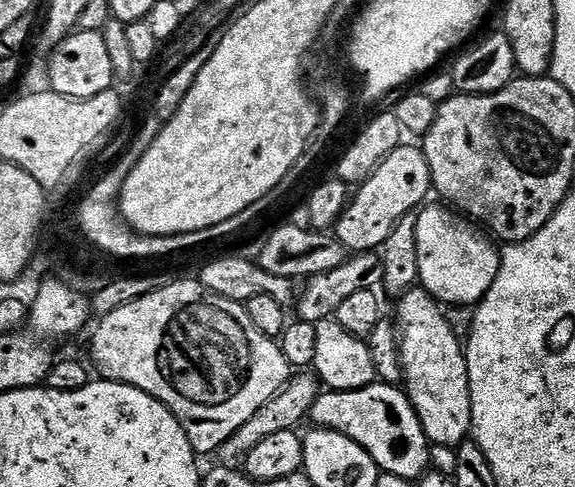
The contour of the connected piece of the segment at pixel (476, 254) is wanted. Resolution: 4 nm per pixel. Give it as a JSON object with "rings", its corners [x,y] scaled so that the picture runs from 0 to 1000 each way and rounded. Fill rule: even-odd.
{"rings":[[[743,419],[725,439],[725,520],[730,524],[729,579],[736,595],[772,626],[830,624],[863,577],[873,542],[861,493],[823,452],[781,423]]]}

